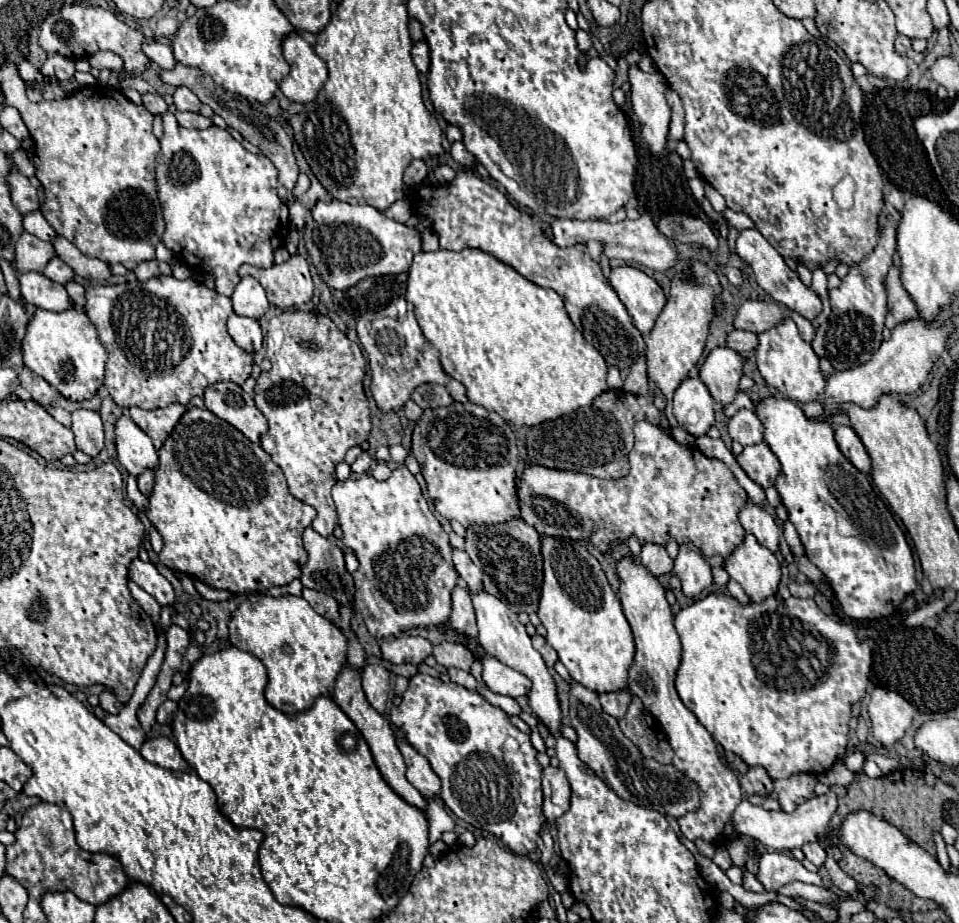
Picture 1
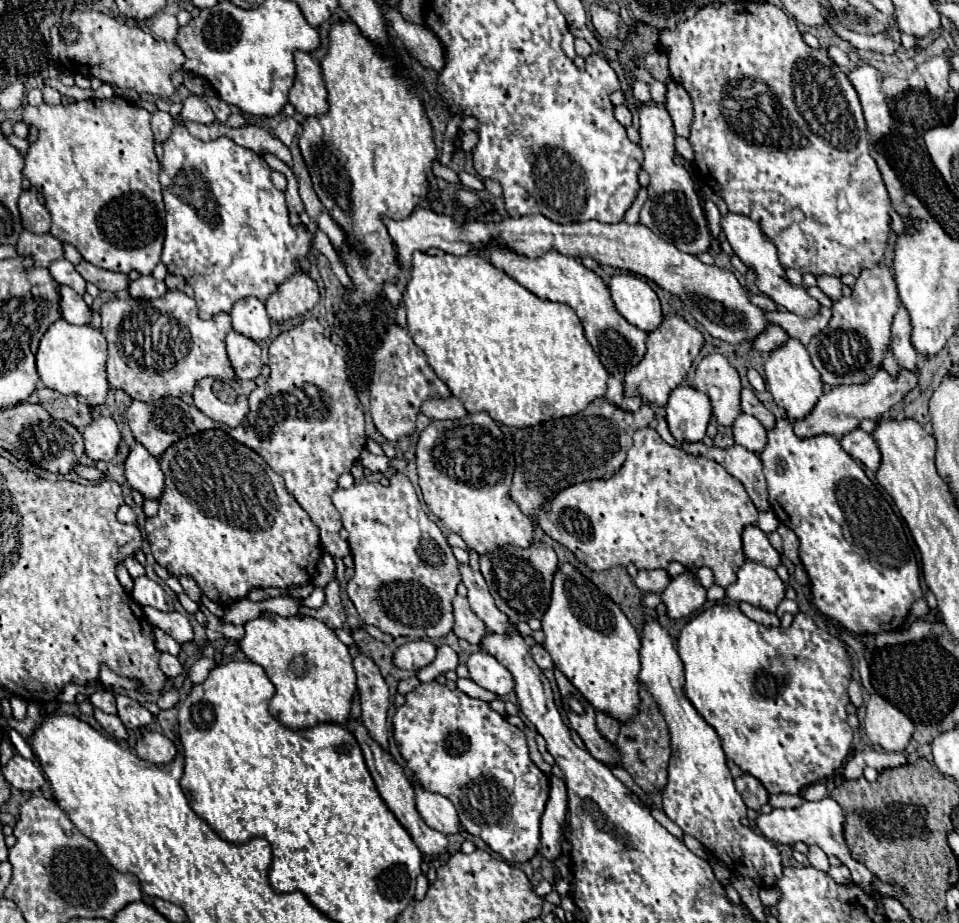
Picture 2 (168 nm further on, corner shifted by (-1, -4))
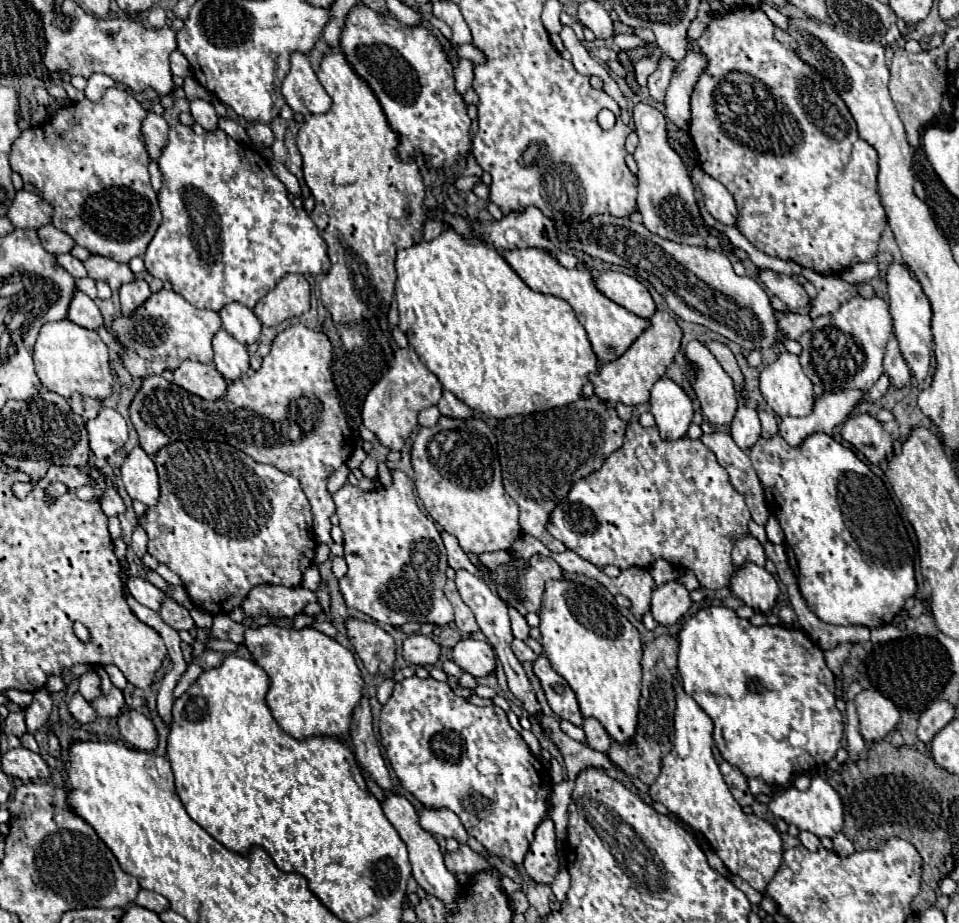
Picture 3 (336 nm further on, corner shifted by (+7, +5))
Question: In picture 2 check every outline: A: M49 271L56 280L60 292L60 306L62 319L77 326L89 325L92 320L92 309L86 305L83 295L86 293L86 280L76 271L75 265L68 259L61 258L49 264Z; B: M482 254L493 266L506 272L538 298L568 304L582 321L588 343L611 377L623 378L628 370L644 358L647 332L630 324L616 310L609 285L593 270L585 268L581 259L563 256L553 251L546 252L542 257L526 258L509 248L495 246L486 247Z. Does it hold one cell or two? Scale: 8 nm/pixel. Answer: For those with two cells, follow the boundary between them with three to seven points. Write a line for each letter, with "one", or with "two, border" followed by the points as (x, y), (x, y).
A: two, border (58, 286), (60, 284), (67, 285), (82, 295)
B: one

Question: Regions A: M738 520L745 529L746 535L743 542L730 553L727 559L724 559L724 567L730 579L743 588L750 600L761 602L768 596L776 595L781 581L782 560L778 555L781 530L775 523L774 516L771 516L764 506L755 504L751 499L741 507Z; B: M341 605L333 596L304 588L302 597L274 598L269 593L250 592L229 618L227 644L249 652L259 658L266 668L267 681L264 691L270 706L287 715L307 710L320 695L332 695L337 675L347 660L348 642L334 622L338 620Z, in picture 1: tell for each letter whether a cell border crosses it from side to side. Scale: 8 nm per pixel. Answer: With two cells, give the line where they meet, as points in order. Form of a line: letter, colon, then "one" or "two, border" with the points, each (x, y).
A: two, border (746, 533), (752, 533), (759, 542), (777, 554)
B: two, border (301, 597), (318, 613), (333, 622)

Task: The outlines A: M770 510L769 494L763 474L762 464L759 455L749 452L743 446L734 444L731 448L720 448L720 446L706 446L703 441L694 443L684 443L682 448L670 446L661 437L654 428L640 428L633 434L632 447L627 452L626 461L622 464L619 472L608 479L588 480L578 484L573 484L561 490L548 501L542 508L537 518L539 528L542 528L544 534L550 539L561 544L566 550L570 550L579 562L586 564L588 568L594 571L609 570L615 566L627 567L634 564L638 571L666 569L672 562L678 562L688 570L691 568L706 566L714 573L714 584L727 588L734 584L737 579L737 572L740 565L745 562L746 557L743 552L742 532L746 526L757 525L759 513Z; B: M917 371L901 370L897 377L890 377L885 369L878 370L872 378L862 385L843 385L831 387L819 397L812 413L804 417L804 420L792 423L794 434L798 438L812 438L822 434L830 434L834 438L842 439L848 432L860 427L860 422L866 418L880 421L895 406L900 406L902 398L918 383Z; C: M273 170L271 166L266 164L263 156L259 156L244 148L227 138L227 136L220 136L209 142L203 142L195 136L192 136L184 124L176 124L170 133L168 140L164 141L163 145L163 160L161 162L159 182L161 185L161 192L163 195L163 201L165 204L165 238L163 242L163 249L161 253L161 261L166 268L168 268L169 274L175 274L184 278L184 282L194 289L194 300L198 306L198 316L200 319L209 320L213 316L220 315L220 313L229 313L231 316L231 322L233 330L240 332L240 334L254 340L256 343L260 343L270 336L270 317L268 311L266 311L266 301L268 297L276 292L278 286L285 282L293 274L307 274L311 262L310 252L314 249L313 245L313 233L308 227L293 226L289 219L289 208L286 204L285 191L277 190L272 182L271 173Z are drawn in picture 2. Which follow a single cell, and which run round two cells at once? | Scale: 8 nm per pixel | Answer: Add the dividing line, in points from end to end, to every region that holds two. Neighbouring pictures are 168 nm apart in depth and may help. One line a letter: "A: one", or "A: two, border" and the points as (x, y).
A: two, border (682, 448), (719, 463), (741, 484), (759, 512)
B: one
C: two, border (264, 303), (257, 297), (241, 297), (231, 306), (229, 313)

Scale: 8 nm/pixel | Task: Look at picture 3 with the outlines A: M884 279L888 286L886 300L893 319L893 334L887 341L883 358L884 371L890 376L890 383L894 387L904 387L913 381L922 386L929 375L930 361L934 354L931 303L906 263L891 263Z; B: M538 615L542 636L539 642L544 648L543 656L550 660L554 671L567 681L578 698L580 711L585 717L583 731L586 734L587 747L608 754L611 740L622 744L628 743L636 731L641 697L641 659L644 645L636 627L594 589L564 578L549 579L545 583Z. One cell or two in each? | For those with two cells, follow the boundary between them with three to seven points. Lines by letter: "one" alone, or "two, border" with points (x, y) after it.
A: two, border (892, 334), (897, 339), (899, 350), (909, 367), (913, 380)
B: two, border (585, 718), (593, 716), (611, 739)

